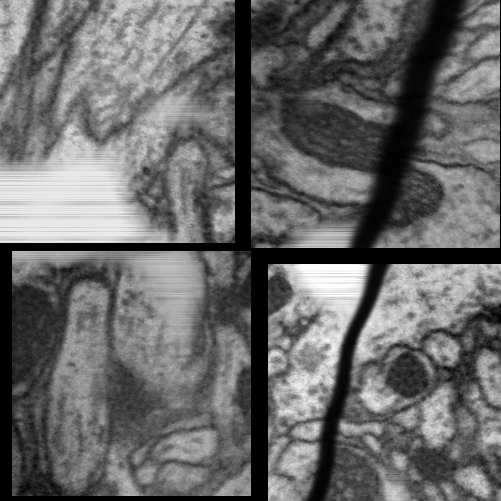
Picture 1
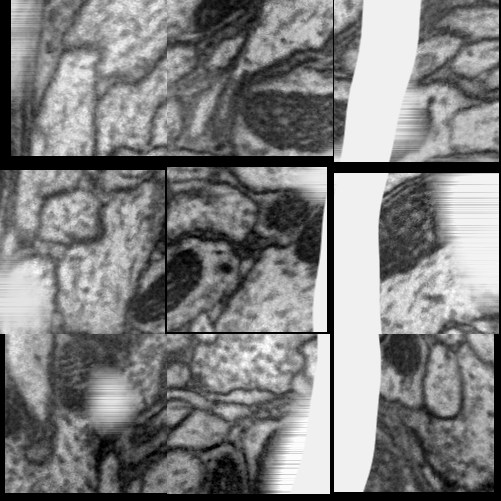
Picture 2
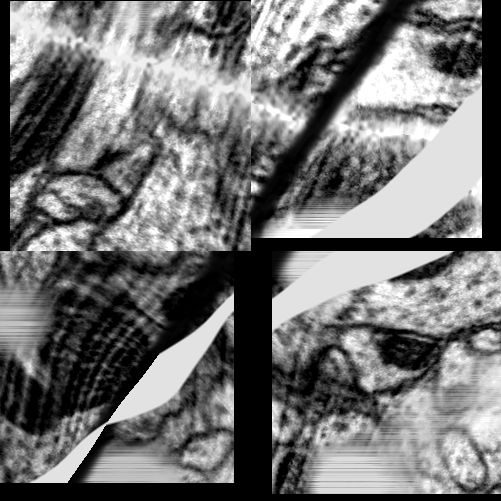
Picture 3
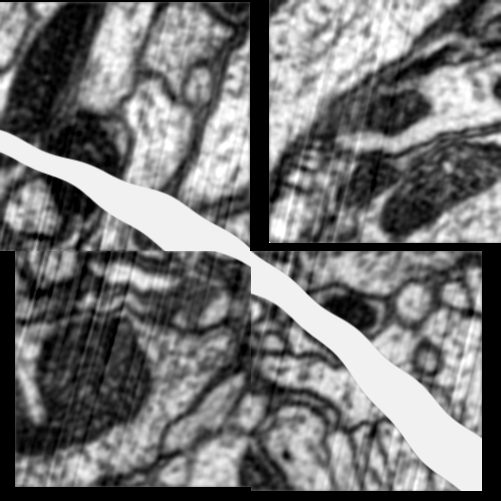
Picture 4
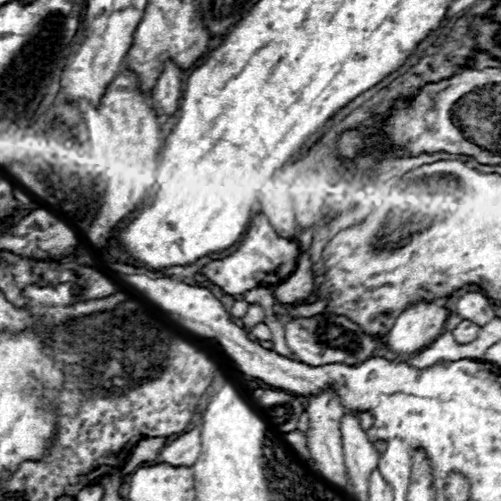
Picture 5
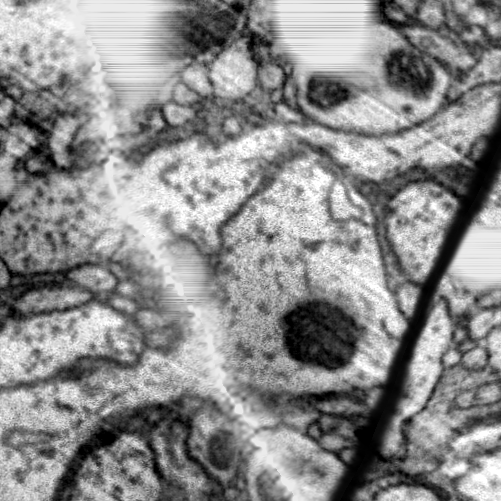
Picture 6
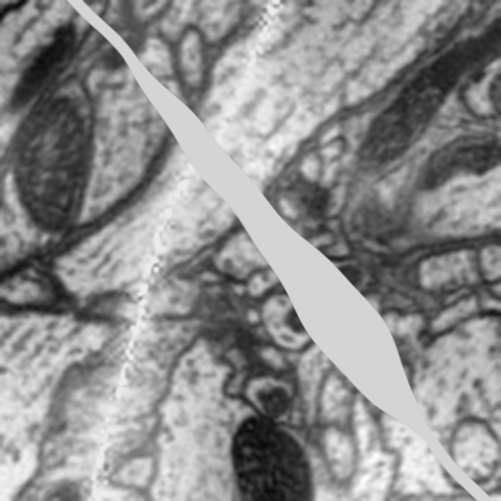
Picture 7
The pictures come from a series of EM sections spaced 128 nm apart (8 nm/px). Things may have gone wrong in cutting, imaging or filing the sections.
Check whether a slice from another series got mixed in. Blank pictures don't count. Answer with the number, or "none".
6

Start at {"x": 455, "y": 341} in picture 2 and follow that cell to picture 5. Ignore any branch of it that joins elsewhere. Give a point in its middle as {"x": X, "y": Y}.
{"x": 466, "y": 333}

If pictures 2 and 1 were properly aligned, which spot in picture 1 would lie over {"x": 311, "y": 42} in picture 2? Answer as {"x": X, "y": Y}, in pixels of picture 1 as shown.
{"x": 375, "y": 66}

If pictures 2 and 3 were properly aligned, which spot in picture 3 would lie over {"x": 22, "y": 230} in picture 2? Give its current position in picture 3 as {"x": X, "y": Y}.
{"x": 47, "y": 214}

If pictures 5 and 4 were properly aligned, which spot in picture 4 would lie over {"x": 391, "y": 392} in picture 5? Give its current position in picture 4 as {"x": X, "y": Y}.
{"x": 389, "y": 348}

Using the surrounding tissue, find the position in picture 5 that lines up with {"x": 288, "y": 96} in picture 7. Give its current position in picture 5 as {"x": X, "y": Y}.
{"x": 254, "y": 129}

